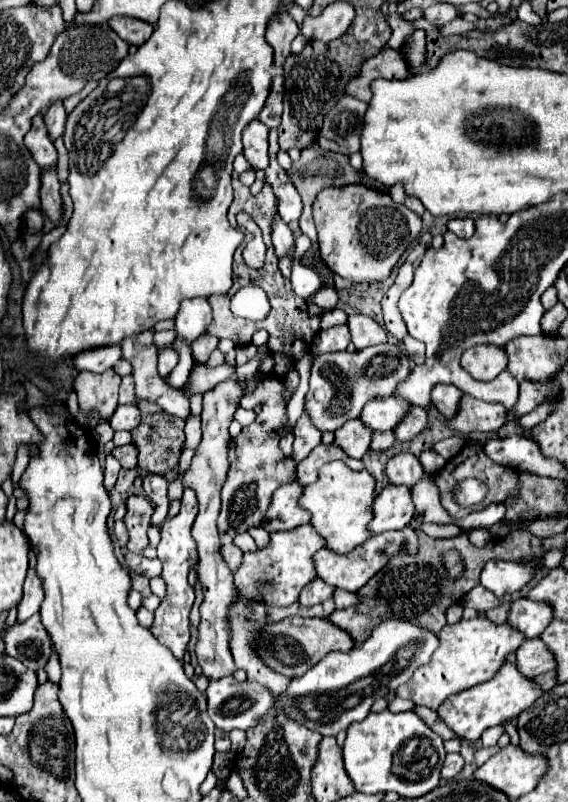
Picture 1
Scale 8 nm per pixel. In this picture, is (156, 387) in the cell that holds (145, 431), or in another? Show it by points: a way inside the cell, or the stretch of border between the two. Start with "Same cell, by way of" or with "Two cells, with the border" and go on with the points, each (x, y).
Two cells, with the border (137, 401), (149, 400), (153, 405), (158, 405), (159, 407), (162, 407), (168, 414), (171, 414), (172, 416), (178, 418), (185, 419)

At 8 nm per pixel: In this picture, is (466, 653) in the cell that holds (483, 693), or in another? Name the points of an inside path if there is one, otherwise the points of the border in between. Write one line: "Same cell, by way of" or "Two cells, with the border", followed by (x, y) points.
Two cells, with the border (436, 711), (440, 704), (443, 704), (444, 700), (447, 700), (450, 696), (491, 680), (507, 660)

